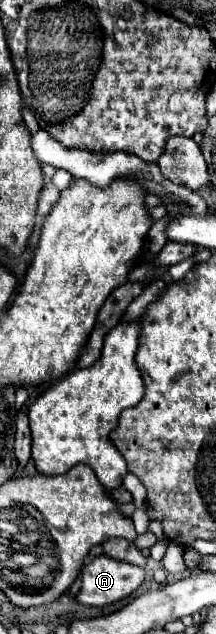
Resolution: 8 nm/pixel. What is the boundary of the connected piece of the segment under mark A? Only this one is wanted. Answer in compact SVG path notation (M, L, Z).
M97 556L83 566L83 584L75 600L85 606L107 606L135 592L143 580L143 568L109 560L109 556Z

